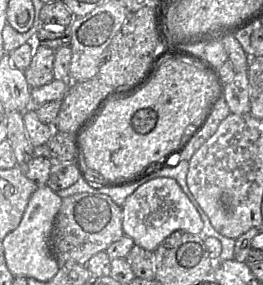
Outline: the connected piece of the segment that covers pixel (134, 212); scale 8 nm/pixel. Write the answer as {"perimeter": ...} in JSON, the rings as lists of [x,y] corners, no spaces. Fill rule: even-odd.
{"perimeter":[[[152,177],[144,179],[147,182],[130,194],[121,206],[124,235],[130,237],[134,244],[151,252],[175,231],[199,235],[204,226],[200,214],[176,180]]]}

